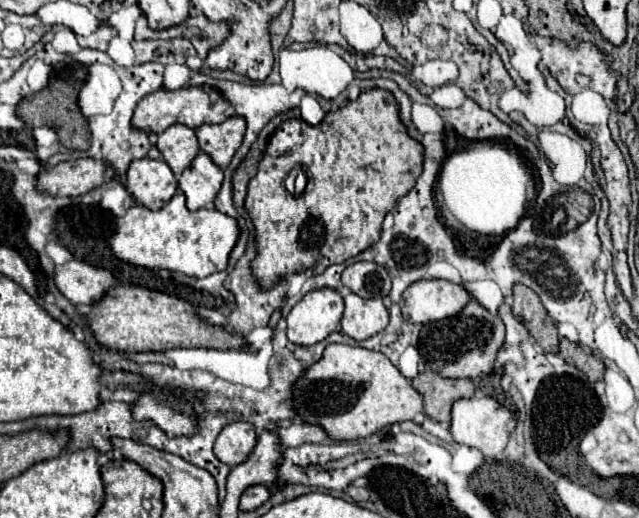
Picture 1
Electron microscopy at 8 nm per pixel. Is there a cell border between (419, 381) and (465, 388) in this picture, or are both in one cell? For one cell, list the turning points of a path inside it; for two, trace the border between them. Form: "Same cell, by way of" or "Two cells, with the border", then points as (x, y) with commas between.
Same cell, by way of (447, 388)

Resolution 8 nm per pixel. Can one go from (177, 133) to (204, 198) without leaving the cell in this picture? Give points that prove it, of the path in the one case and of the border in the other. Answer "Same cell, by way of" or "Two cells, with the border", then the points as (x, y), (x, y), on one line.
Two cells, with the border (178, 178), (182, 175), (182, 172), (186, 170), (188, 166), (190, 166), (192, 160), (194, 160), (194, 158), (196, 158), (196, 156), (201, 151)

